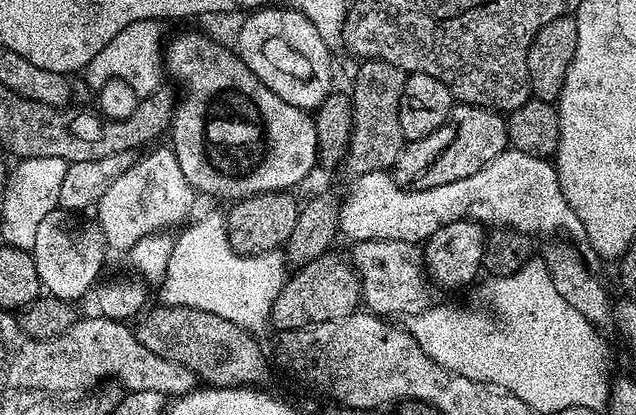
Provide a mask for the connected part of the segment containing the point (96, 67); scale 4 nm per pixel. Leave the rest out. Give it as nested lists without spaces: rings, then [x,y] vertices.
[[[143,20],[134,22],[122,30],[122,34],[114,34],[98,54],[83,69],[82,76],[88,79],[88,84],[93,90],[99,90],[111,80],[125,80],[137,97],[143,98],[152,95],[161,87],[162,77],[162,45],[165,43],[165,25],[158,20]]]

